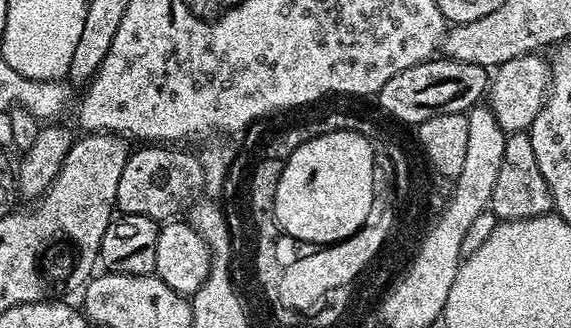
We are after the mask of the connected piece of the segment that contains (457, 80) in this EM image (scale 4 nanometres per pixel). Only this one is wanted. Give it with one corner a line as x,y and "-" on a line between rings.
448,58
425,60
422,64
395,74
379,93
381,108
389,116
402,120
405,124
416,126
435,118
439,114
468,113
486,95
491,76
483,66
471,62
459,62

